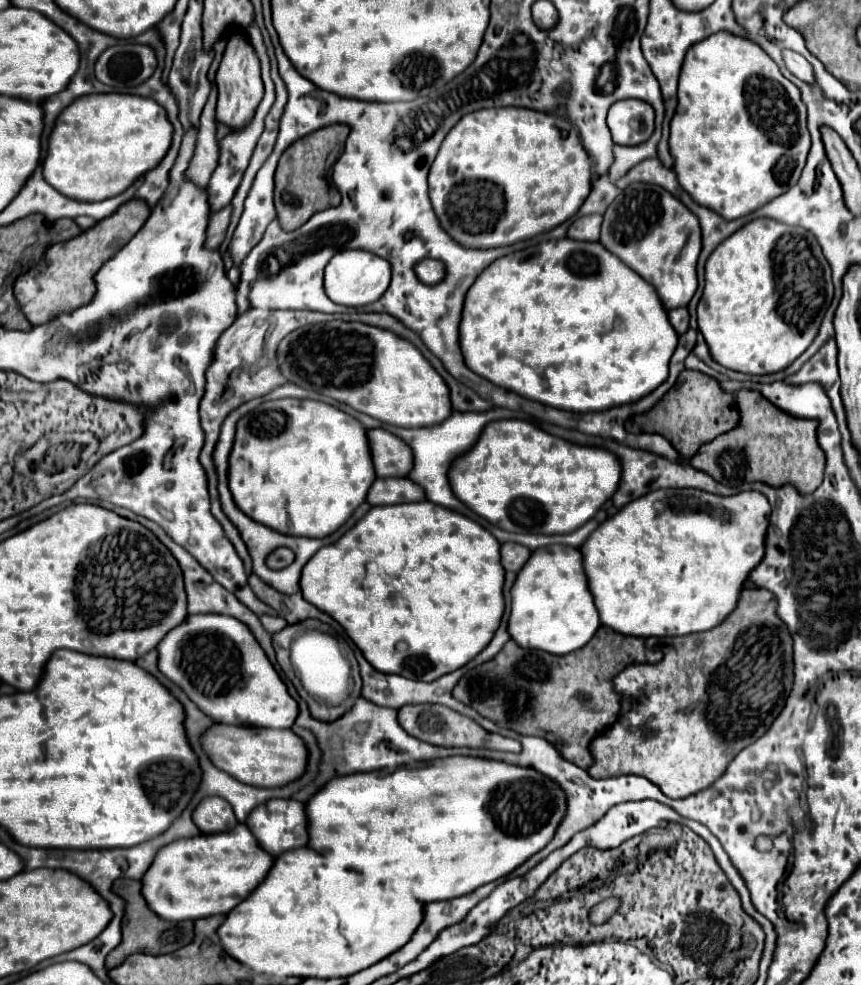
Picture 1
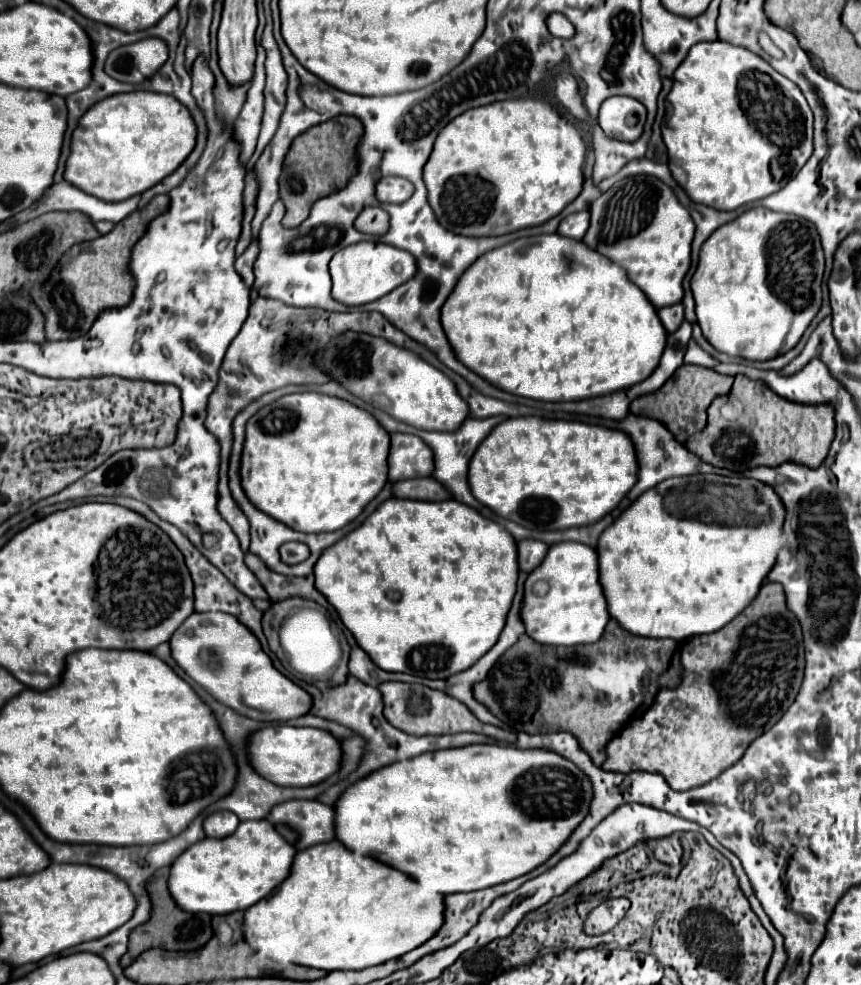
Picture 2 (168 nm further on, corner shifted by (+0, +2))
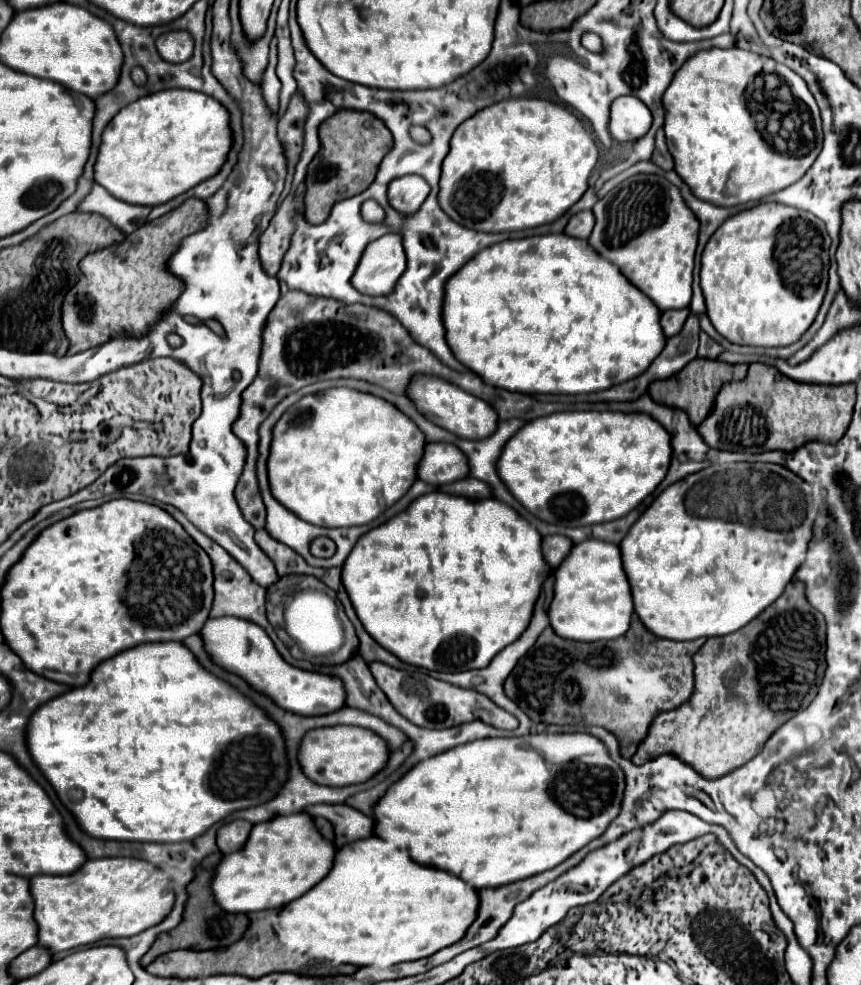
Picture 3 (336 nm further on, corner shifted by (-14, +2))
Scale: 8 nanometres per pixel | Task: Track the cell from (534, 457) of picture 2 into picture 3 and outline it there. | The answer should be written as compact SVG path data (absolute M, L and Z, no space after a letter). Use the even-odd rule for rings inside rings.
M562 411L526 423L506 443L498 461L498 475L532 515L564 527L584 527L620 519L638 507L666 477L670 457L668 431L646 413Z

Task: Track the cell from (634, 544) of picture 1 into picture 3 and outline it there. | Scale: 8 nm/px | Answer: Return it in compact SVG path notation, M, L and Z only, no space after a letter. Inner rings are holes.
M714 463L676 481L652 501L620 543L640 621L658 637L674 641L718 637L742 629L782 595L804 563L816 513L808 483L778 463L746 465L738 473Z

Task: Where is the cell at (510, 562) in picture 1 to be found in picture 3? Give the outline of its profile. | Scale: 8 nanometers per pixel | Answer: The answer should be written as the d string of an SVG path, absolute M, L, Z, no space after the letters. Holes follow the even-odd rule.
M548 535L544 537L542 541L542 553L544 553L544 559L550 563L552 569L556 569L564 557L570 553L572 549L572 539L564 537L564 535Z

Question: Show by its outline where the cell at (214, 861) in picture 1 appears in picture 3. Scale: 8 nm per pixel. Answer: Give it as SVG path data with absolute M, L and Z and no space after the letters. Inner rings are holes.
M308 813L276 817L264 825L254 825L240 853L224 855L212 881L214 897L224 911L250 913L278 909L302 897L332 869L336 847L326 841Z

